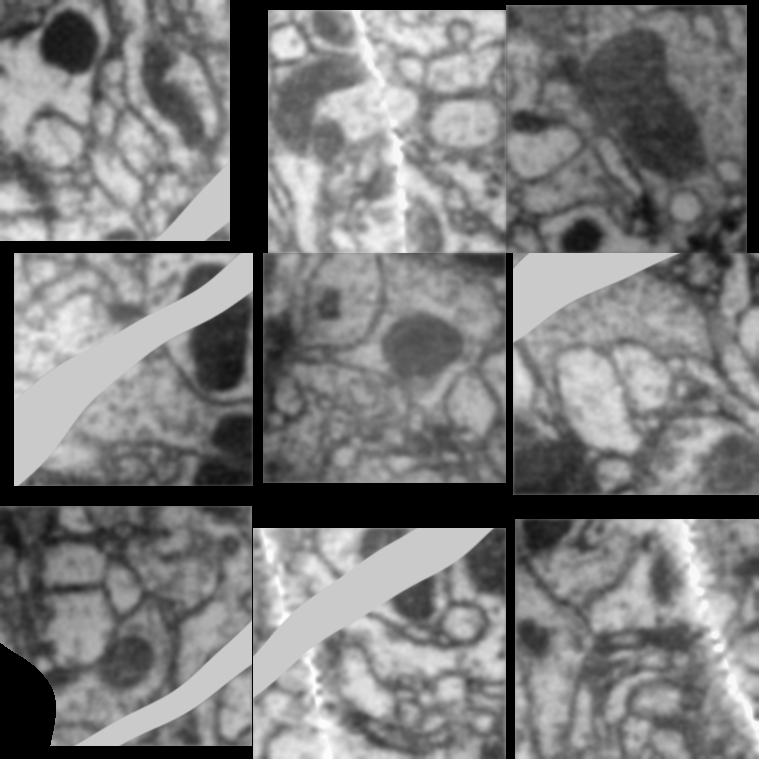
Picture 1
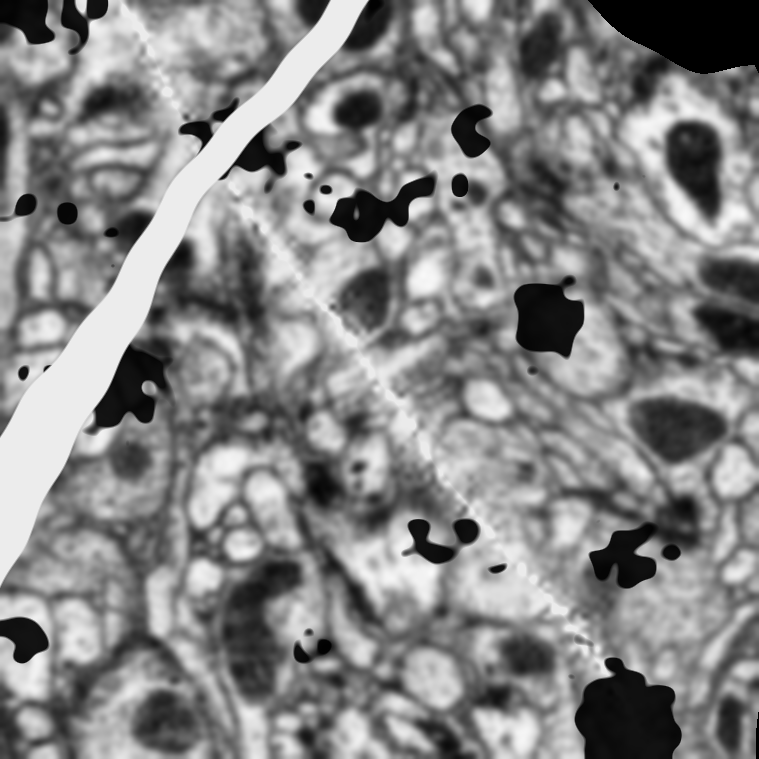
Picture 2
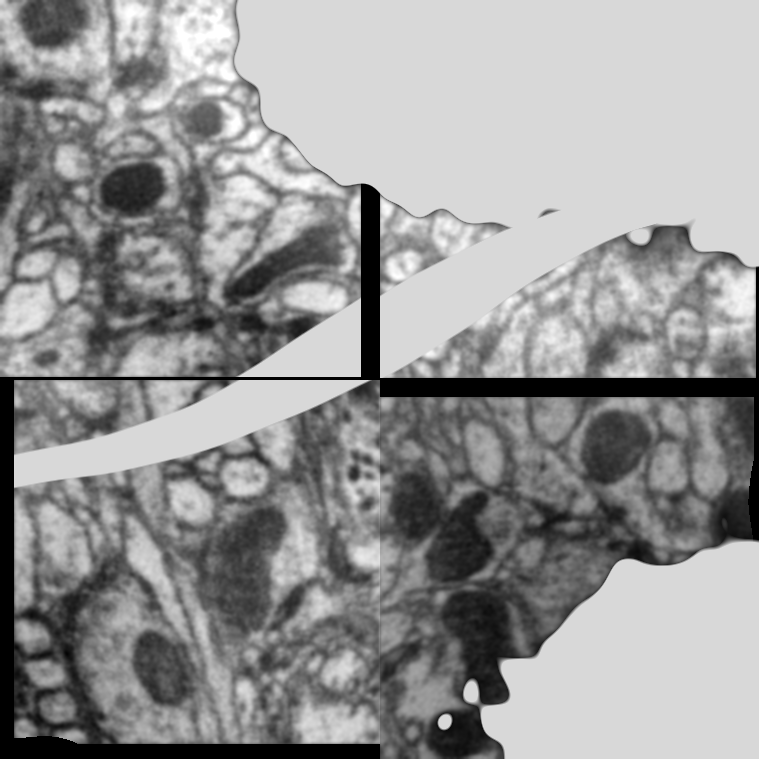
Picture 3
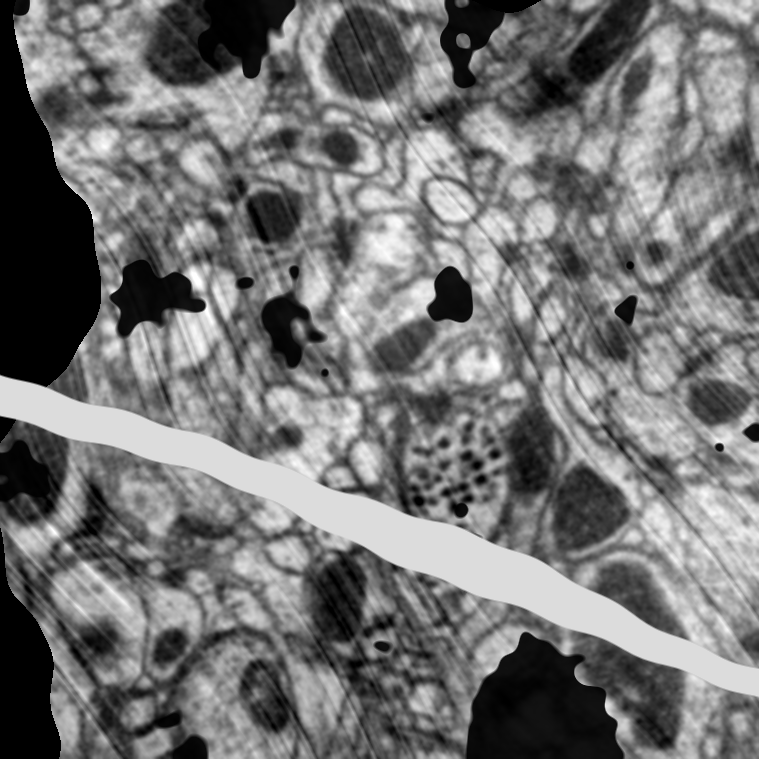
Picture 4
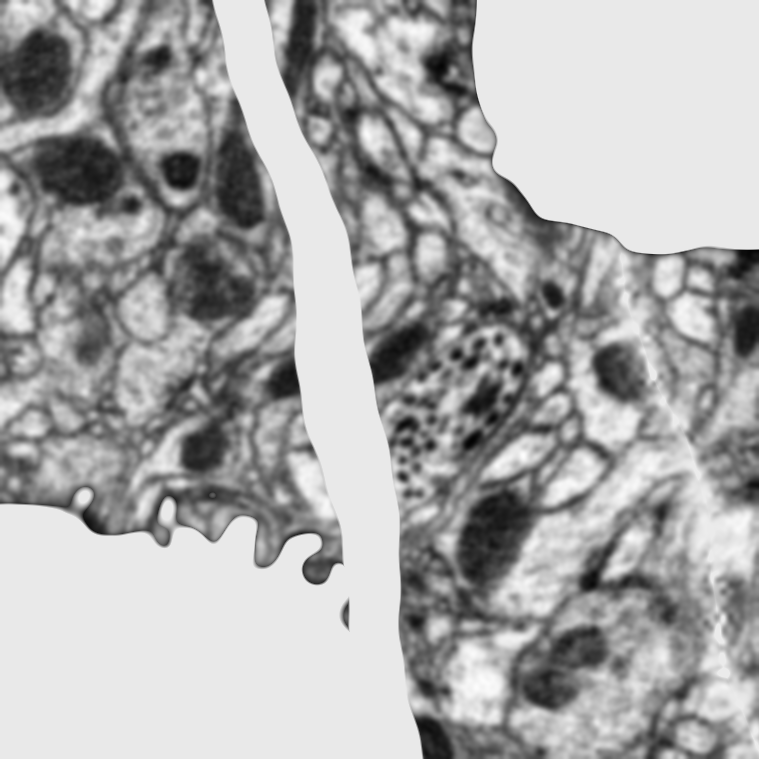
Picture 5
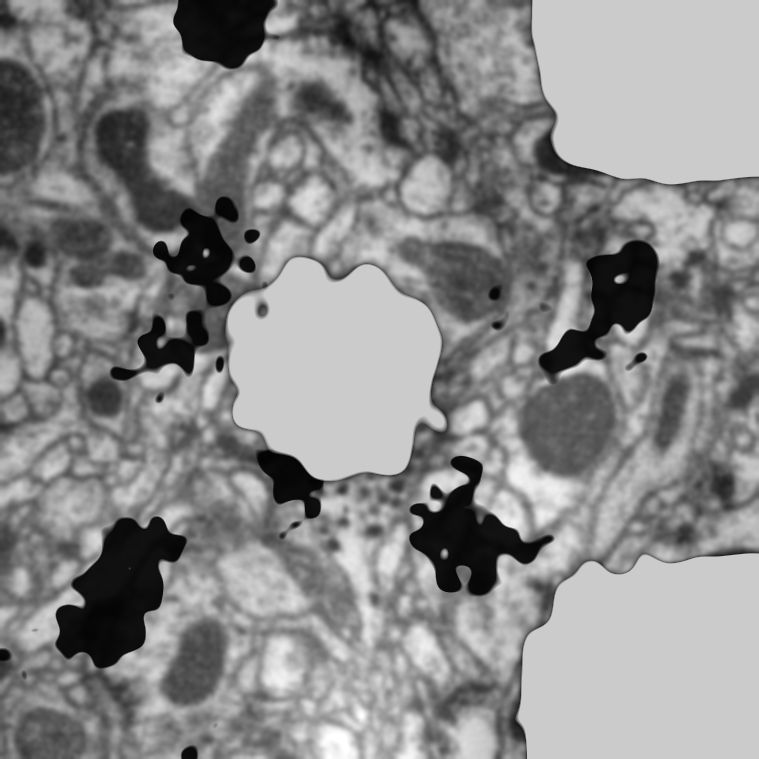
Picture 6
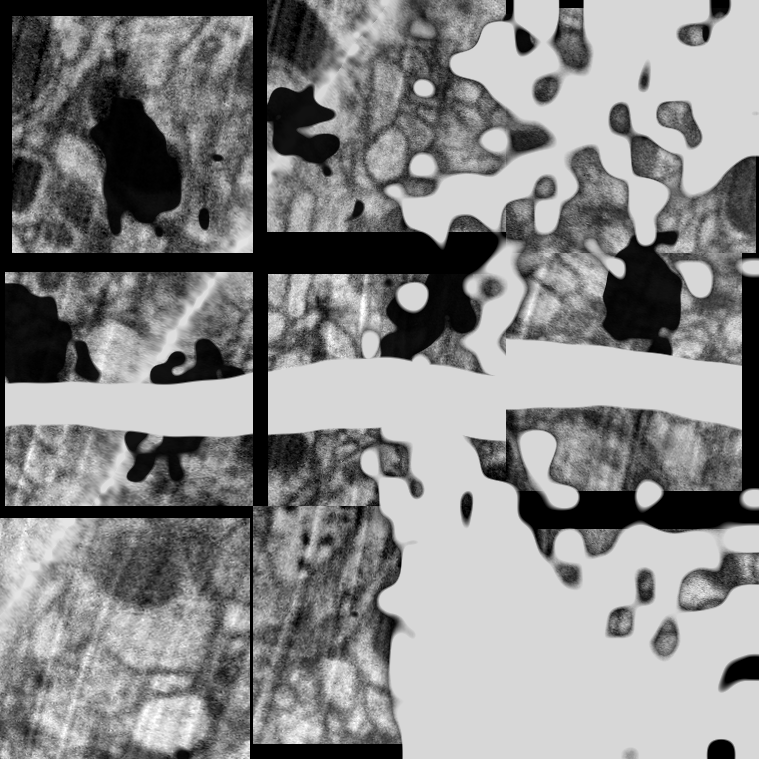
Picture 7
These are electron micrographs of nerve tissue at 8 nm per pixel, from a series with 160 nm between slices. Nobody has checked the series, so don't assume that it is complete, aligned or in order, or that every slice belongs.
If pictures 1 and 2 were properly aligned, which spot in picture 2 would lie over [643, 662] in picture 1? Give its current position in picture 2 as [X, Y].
[95, 138]

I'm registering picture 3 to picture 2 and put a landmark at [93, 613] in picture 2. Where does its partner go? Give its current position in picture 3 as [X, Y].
[70, 524]

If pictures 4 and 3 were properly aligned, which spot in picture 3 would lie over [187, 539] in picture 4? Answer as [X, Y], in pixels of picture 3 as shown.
[66, 428]

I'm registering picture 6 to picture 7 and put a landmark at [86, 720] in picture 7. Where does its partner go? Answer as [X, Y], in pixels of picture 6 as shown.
[203, 666]

